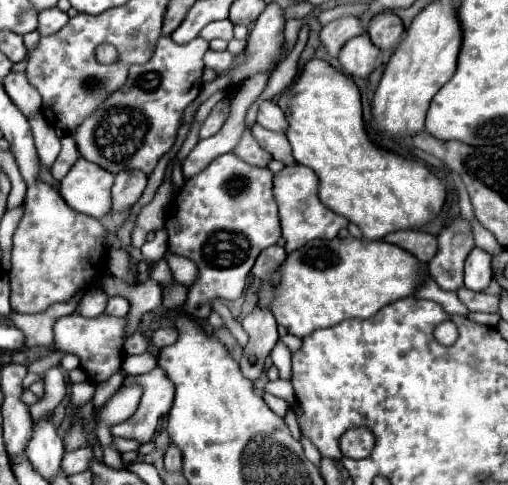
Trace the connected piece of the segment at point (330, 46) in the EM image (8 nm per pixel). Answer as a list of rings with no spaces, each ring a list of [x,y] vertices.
[[[345,16],[345,18],[339,18],[339,20],[333,20],[329,22],[327,26],[323,26],[321,34],[319,34],[319,40],[321,44],[325,46],[327,54],[337,58],[343,44],[355,36],[359,36],[363,32],[361,28],[361,22],[355,18],[355,16]]]

